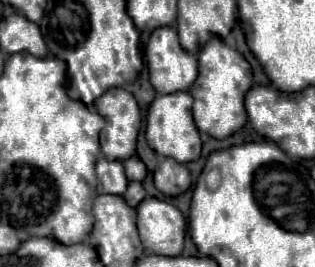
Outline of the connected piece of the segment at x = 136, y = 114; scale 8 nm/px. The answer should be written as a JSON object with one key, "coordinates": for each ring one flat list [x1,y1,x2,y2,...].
{"coordinates":[[120,87,108,89,102,97,96,99,96,109,106,119,106,127,100,133,100,147,102,147,104,157,108,161,116,161,116,159,126,161,128,157,132,157,136,153,136,141,138,141,138,133,140,133,140,125,142,125,140,109,138,109,134,95]]}

